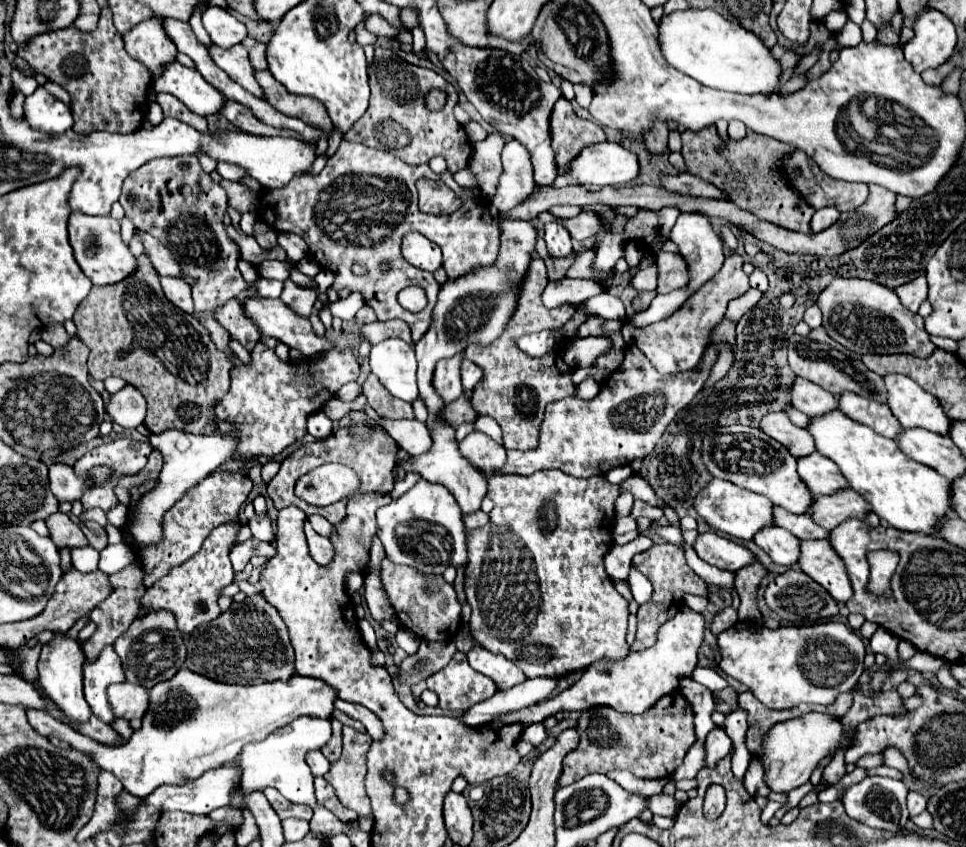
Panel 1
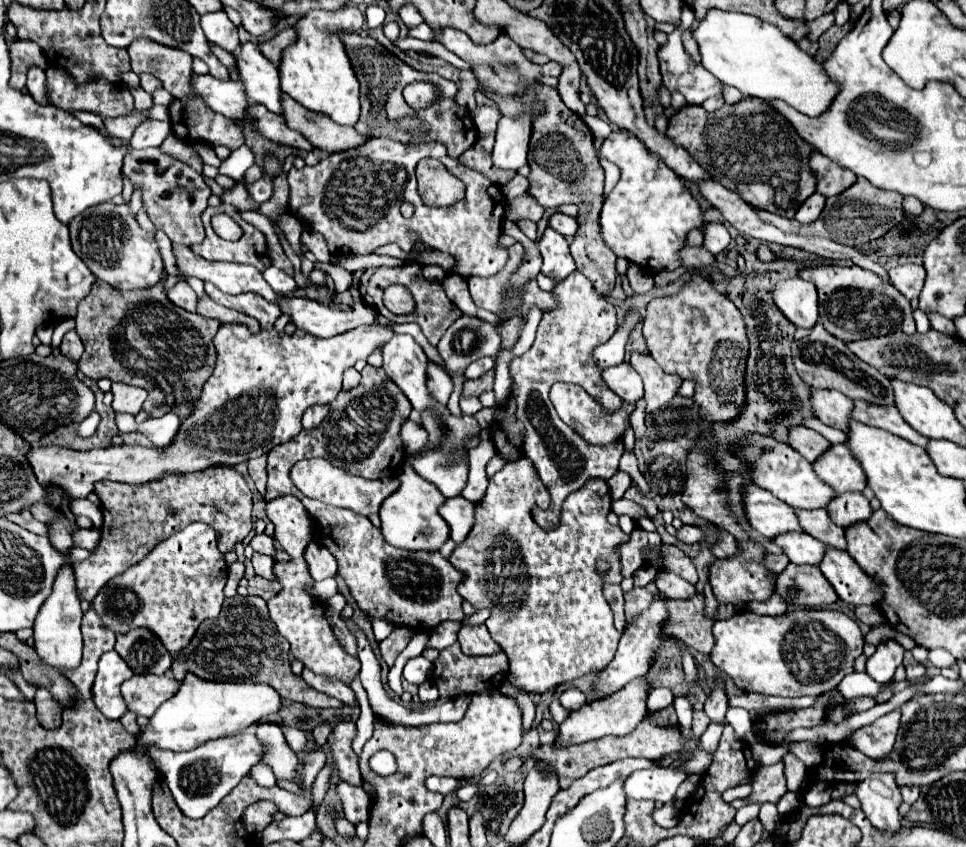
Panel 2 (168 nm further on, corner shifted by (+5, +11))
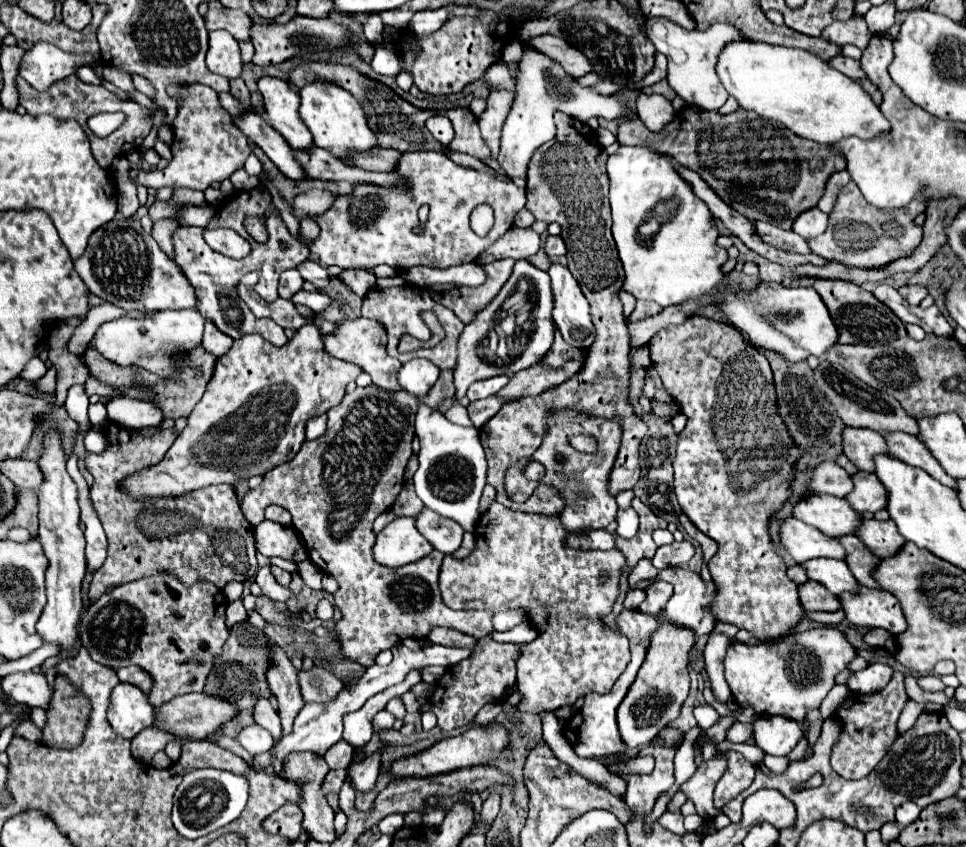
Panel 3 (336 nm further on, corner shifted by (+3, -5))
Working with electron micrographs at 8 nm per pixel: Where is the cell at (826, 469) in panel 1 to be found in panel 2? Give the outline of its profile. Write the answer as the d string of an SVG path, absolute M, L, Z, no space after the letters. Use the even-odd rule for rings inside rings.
M836 444L826 450L826 454L814 462L816 474L830 484L838 494L842 492L862 492L864 490L864 470L856 464L856 456L848 452L846 444Z

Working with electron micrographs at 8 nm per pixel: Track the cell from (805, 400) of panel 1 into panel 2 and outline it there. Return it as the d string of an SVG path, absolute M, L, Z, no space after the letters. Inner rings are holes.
M814 390L812 408L816 412L816 418L822 420L826 426L848 432L854 408L854 402L850 398L836 390Z

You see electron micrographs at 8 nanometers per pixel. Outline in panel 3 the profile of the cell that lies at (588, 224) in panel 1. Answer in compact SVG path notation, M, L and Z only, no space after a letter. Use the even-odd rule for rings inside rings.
M548 236L546 244L544 244L544 250L546 250L548 256L564 256L568 252L562 236Z

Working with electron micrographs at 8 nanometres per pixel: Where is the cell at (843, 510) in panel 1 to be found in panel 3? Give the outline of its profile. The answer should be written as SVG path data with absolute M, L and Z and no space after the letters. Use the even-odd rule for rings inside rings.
M862 518L856 536L878 558L894 554L904 544L904 540L902 540L902 536L898 536L898 530L894 528L892 520L878 522L874 518L870 518L870 520Z

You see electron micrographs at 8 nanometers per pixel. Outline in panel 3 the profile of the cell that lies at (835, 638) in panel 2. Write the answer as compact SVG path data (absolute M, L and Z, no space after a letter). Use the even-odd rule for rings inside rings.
M832 626L790 634L770 644L742 644L734 640L724 658L726 682L742 708L750 706L758 716L786 714L794 720L802 720L810 710L822 704L826 694L836 686L834 678L846 670L856 656L858 652L846 634Z

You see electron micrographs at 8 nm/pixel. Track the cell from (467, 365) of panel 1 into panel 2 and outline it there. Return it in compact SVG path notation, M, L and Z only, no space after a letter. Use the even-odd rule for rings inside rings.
M478 358L478 360L474 360L474 362L466 368L464 376L466 376L466 378L470 378L470 380L480 378L480 376L482 376L482 374L486 374L488 370L492 370L492 368L494 368L494 364L496 364L496 360L494 360L494 358Z

